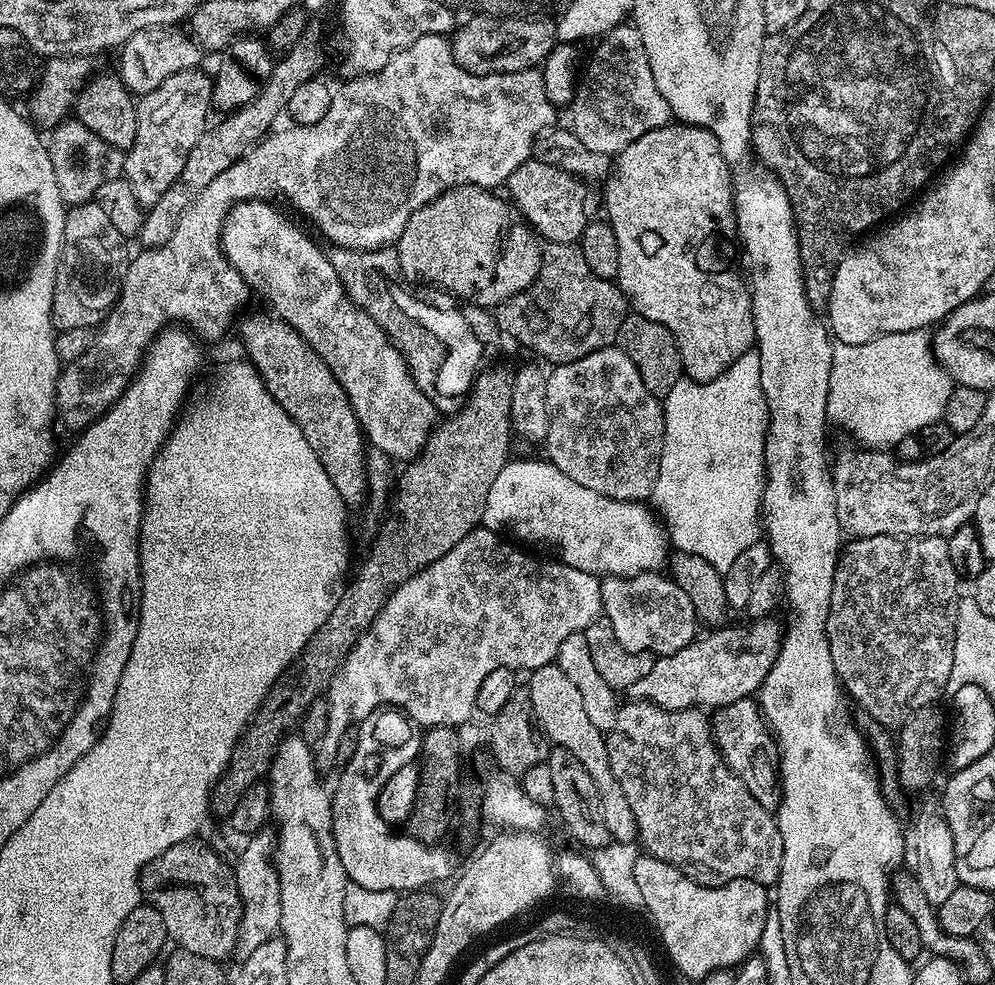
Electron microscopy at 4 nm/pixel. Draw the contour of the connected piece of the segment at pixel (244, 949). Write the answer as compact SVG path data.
M272 830L253 832L247 837L244 849L240 857L234 860L236 885L238 894L242 898L242 918L238 926L238 938L236 939L237 957L243 958L254 954L262 942L273 939L280 930L280 918L282 916L282 894L278 882L278 870L273 859L276 850L276 833Z

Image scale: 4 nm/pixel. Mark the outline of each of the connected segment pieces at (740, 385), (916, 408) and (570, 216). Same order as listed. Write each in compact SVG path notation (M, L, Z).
M749 350L746 354L739 356L721 376L705 384L700 384L697 380L681 378L678 382L674 382L674 390L670 390L670 394L663 397L662 403L664 406L664 441L662 442L662 458L658 466L658 478L654 482L654 490L650 497L651 507L667 528L671 547L677 553L698 555L723 574L726 570L730 570L734 558L738 558L738 554L742 554L746 546L757 543L762 536L760 498L764 494L764 439L768 433L768 407L766 398L762 394L758 354L754 350Z
M925 329L906 330L898 334L885 332L876 335L873 340L836 342L832 346L826 414L829 425L837 424L845 428L856 439L853 441L857 445L873 450L888 450L902 442L906 434L914 434L922 430L922 426L941 423L953 387L952 377L936 360L933 337Z
M533 158L522 162L522 166L510 174L506 189L512 195L510 200L515 211L537 237L545 236L543 239L550 244L576 244L590 220L584 209L584 188L580 184L583 183L569 172Z

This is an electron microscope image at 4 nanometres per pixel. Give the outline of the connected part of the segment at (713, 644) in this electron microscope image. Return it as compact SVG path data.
M753 619L752 625L741 632L736 628L717 627L709 631L712 632L709 636L701 635L677 653L657 658L646 678L634 682L631 695L666 710L715 710L730 702L755 697L780 653L782 624L772 619Z

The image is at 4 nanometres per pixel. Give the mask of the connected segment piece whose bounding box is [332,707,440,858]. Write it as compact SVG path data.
M382 707L379 711L370 713L359 724L358 748L348 764L343 765L340 776L340 785L332 796L332 837L339 847L340 853L345 858L390 858L392 856L440 856L440 846L424 844L421 840L415 840L413 836L403 831L394 830L393 825L388 824L380 817L380 811L376 809L376 800L380 797L382 786L390 782L390 774L413 763L420 754L421 729L413 724L403 711L390 707Z

